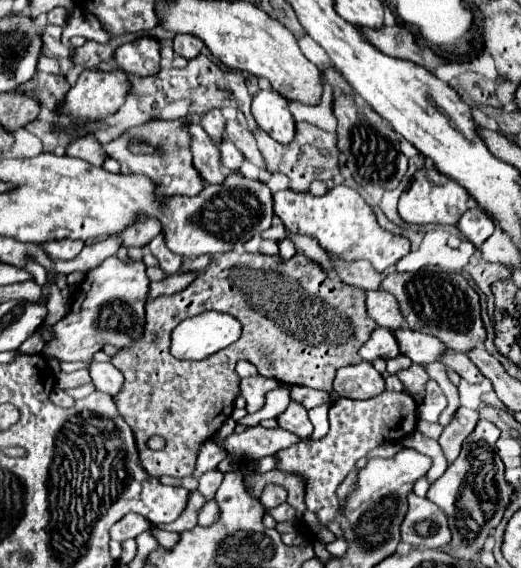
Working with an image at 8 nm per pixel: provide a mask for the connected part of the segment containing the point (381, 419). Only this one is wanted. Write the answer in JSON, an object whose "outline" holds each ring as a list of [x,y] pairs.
{"outline":[[[380,393],[366,401],[354,399],[336,399],[330,407],[330,431],[320,441],[302,439],[294,449],[286,449],[278,453],[278,469],[298,473],[306,479],[306,505],[308,511],[314,511],[322,525],[336,519],[338,499],[336,487],[344,481],[344,477],[354,469],[356,461],[366,457],[368,451],[388,441],[390,431],[398,429],[398,435],[392,439],[402,439],[416,429],[416,401],[408,393]]]}

